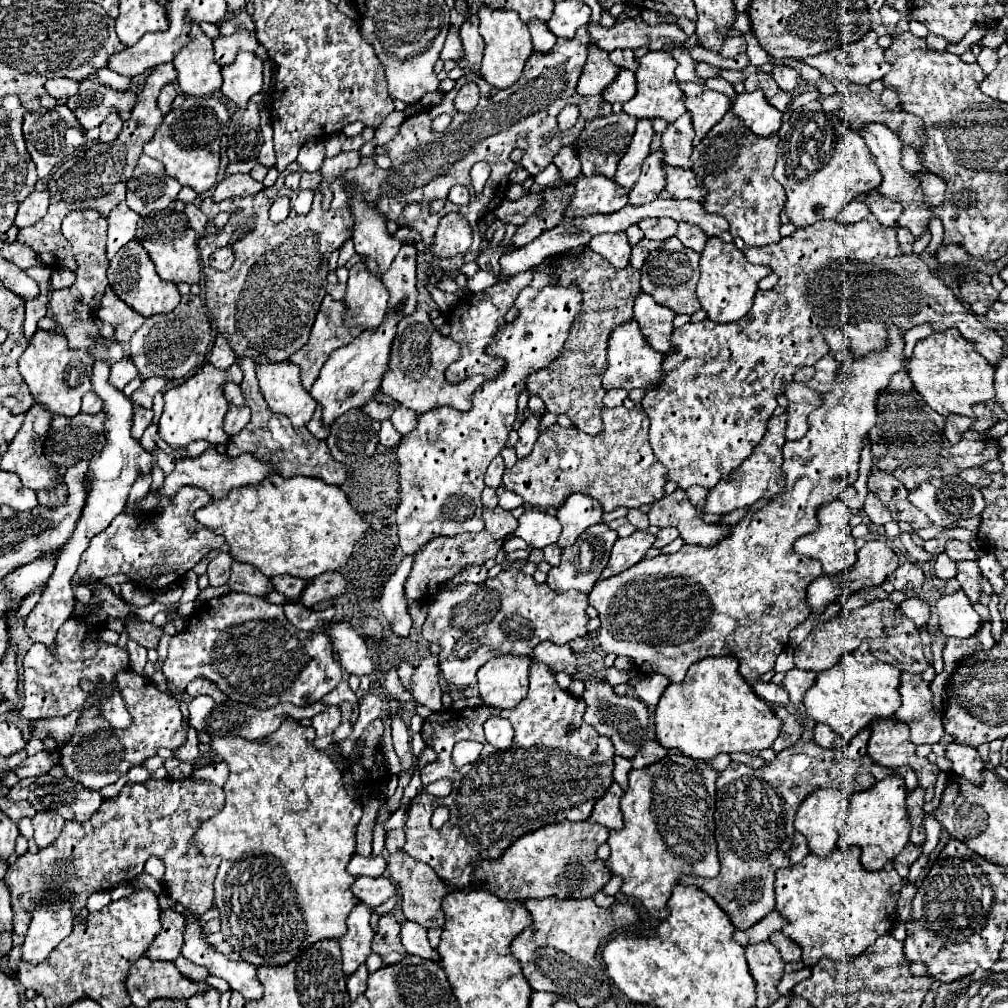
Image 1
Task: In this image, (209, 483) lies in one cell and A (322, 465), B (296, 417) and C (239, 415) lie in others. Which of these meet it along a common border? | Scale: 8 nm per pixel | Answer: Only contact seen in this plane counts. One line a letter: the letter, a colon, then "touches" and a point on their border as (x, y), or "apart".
A: touches (253, 456)
B: apart
C: apart

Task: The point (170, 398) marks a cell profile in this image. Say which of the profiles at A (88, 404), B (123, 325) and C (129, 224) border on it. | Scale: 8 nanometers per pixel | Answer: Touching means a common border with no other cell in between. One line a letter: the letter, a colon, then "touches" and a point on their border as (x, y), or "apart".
A: apart
B: apart
C: apart

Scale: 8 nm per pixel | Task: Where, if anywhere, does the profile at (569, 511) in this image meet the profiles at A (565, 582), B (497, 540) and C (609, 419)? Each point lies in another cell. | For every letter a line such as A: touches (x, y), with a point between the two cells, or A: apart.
A: touches (580, 534)
B: apart
C: touches (585, 494)

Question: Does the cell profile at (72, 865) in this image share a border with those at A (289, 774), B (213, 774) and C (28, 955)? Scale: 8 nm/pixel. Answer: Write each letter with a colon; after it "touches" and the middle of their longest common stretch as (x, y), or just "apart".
A: touches (204, 822)
B: touches (206, 781)
C: touches (50, 904)

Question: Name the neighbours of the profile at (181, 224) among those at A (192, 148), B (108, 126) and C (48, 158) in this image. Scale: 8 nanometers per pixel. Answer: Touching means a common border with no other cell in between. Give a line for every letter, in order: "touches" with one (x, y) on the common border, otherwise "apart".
A: apart
B: apart
C: apart

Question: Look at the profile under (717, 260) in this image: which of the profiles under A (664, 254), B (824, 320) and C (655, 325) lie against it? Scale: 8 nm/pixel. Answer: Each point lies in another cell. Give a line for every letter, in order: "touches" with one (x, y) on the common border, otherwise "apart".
A: touches (697, 282)
B: touches (734, 320)
C: apart

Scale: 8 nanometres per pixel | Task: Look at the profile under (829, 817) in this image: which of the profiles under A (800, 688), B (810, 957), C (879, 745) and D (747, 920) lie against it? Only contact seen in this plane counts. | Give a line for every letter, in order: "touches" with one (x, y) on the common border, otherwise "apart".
A: apart
B: touches (823, 857)
C: apart
D: touches (806, 798)

